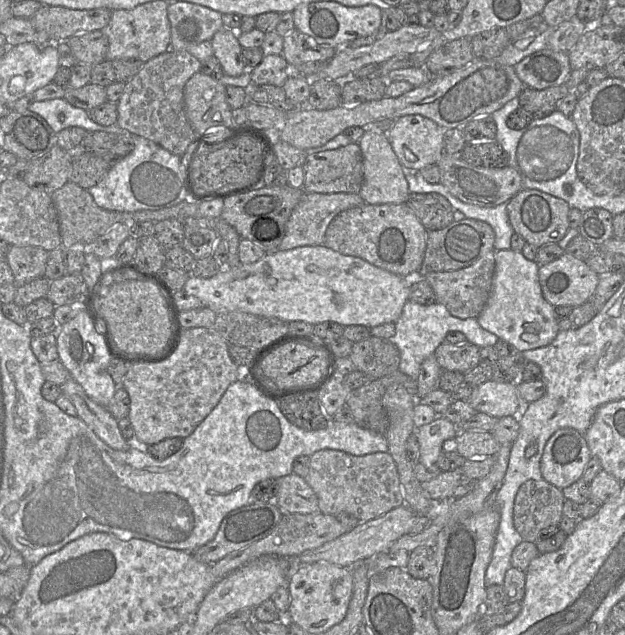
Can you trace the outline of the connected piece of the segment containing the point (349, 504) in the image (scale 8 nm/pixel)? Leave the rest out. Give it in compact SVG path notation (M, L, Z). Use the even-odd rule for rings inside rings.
M320 450L310 456L310 467L304 479L317 496L320 513L325 515L348 513L366 522L405 504L397 466L389 452L354 456L338 450Z

